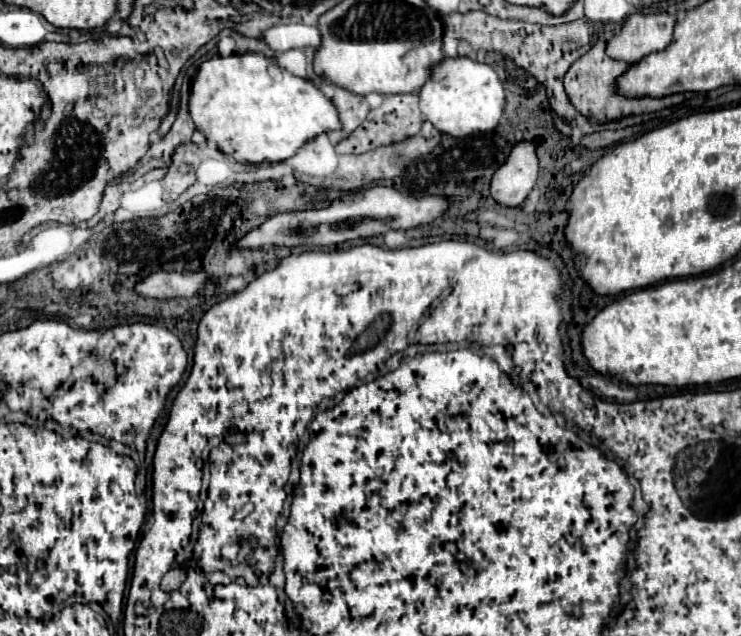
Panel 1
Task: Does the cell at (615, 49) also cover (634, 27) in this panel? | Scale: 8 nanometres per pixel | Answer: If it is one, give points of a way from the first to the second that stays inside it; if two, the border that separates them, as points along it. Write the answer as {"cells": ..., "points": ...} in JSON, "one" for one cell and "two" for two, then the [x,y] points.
{"cells":"one","points":[[623,38]]}

